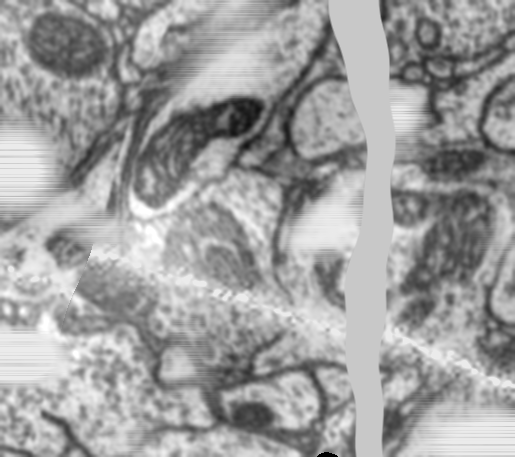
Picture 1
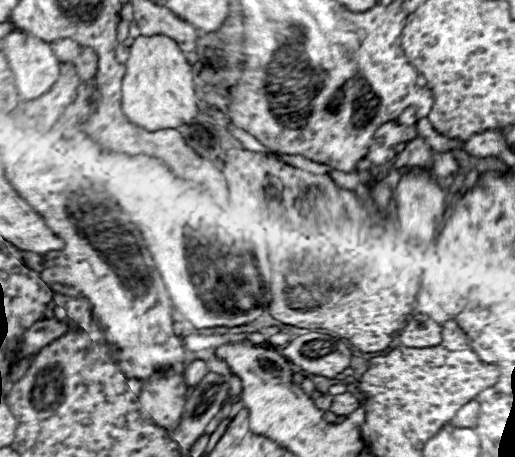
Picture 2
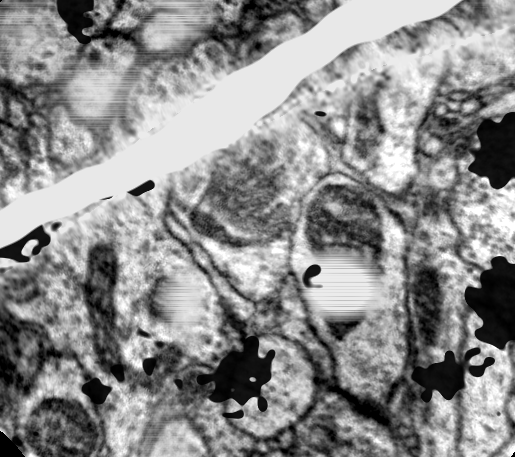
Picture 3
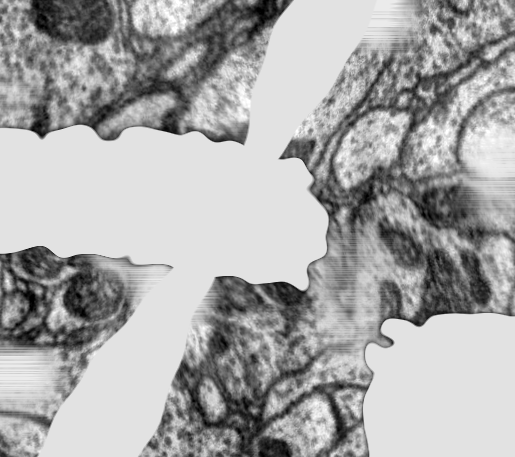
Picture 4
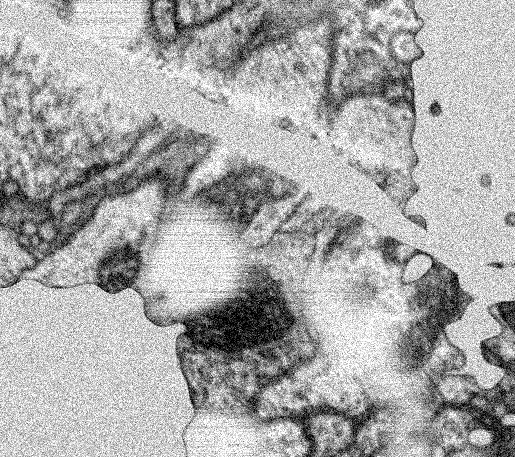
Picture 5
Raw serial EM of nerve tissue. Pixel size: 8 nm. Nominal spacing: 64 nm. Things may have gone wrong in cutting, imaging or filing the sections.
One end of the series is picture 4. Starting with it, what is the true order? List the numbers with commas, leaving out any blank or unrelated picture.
4, 1, 5, 3, 2

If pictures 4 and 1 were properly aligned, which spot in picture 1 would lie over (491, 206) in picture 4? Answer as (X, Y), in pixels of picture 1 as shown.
(514, 163)

